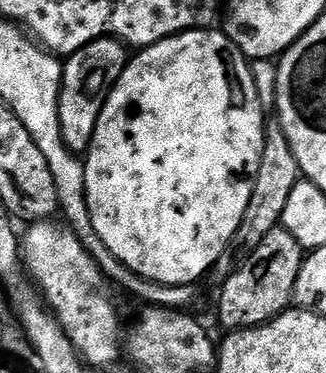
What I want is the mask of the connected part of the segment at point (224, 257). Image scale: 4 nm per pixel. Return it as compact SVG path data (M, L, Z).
M270 121L265 136L263 160L259 160L259 176L255 176L255 188L251 192L251 204L247 204L247 212L243 212L243 220L239 224L235 236L230 240L228 248L221 253L211 271L211 278L214 278L217 284L227 281L248 260L251 252L255 252L255 248L259 248L259 244L263 244L263 236L267 236L267 232L281 226L283 207L291 197L291 188L295 188L295 184L302 181L302 178L295 152L291 150L291 144L287 140L280 122Z

